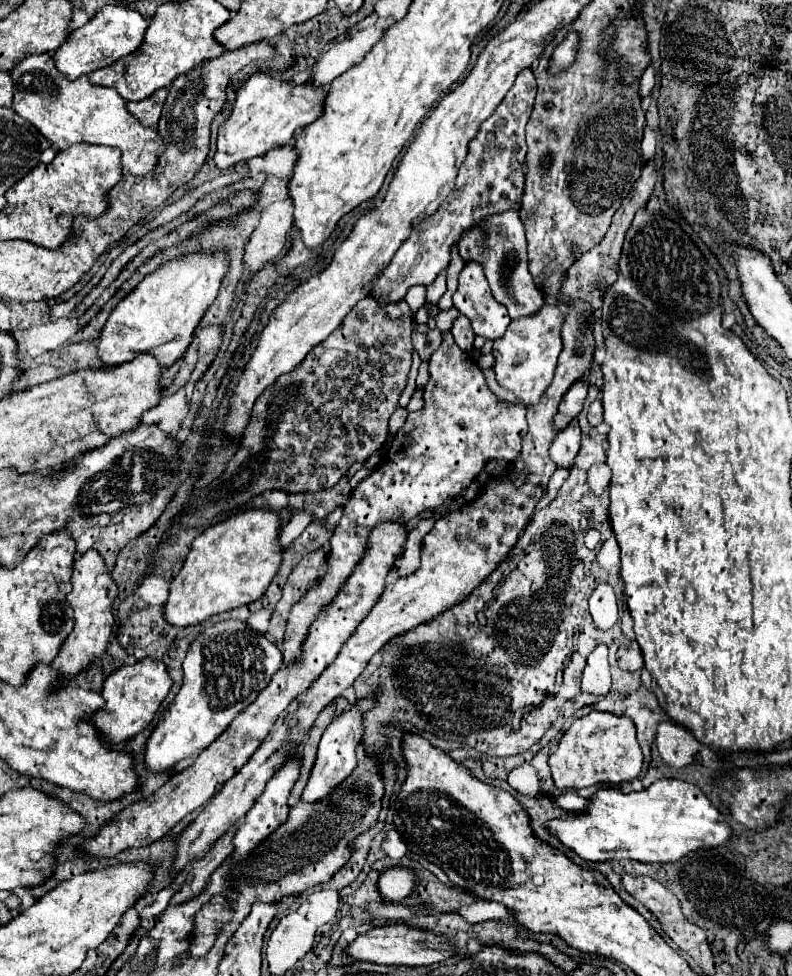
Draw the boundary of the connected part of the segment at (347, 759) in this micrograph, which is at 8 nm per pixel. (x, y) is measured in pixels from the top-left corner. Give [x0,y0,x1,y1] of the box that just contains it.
[302,699,374,803]

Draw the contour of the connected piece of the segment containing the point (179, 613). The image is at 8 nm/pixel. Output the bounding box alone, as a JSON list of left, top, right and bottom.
[164,509,282,627]

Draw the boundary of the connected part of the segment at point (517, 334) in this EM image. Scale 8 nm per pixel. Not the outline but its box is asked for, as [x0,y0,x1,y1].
[492,305,564,405]

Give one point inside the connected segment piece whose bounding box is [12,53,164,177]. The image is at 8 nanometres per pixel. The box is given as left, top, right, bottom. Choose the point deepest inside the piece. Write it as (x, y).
(66, 112)

